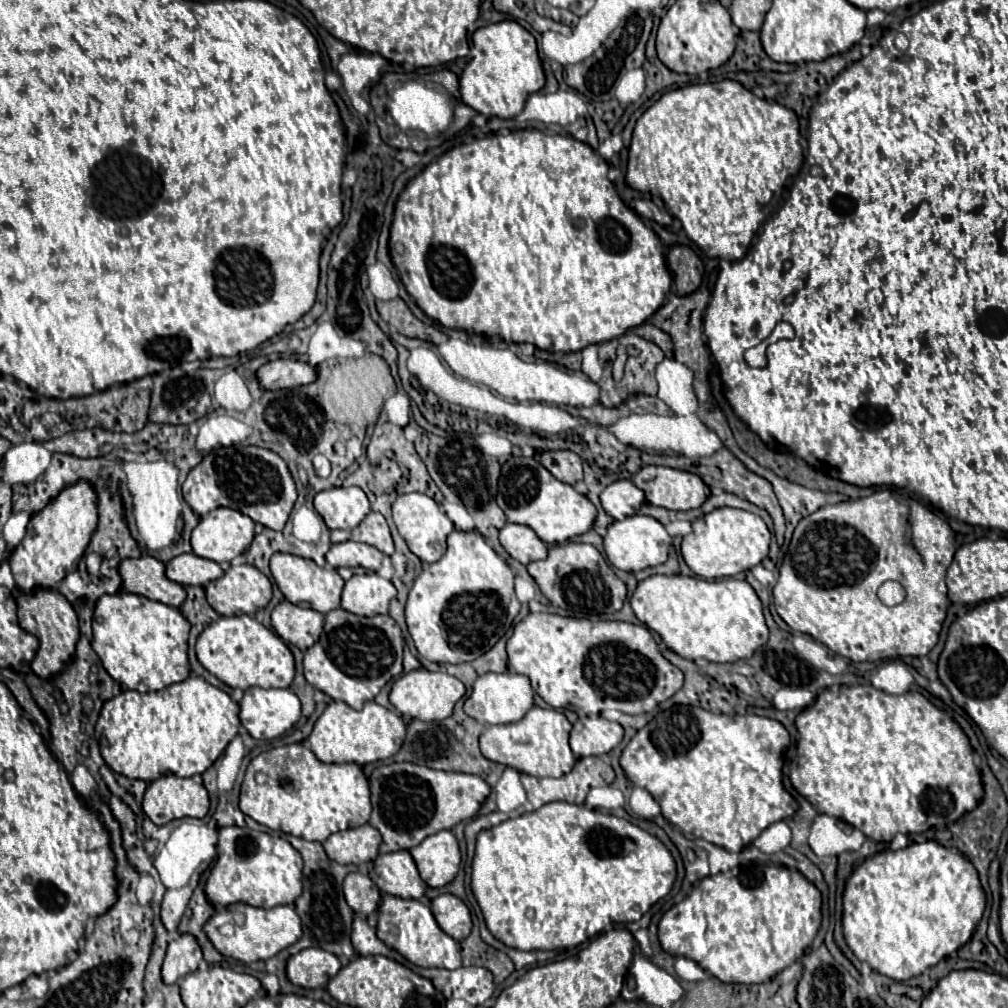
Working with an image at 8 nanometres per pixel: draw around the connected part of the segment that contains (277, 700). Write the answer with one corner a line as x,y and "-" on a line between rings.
250,687
240,701
240,721
254,739
274,739
300,719
300,701
290,689

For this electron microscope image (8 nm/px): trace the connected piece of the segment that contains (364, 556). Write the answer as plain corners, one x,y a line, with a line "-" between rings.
356,541
336,543
326,553
326,561
332,567
364,567
364,569
378,571
382,565
382,559
384,559
382,551
378,551
372,545
356,543

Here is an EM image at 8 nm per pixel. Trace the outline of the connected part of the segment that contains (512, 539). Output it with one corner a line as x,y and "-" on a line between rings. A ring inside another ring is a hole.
506,523
500,531
500,545
512,559
520,561
522,565
544,559
548,555
548,545
542,543
540,537
526,525

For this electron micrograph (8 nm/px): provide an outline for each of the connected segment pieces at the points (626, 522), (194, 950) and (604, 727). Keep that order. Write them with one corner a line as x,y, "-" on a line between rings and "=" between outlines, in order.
632,515
622,521
614,521
604,535
604,551
610,565
622,571
642,571
646,567
662,565
668,559
670,551
670,535
666,533
664,525
648,515
=
178,935
174,943
168,943
168,951
162,965
162,981
166,985
178,983
180,977
194,973
202,961
202,951
192,935
=
584,717
578,719
572,725
570,731
570,747
574,747
574,755
576,757
588,757
588,755
604,755
608,751
612,751
624,737
624,729
622,725
614,723
614,721
606,721
604,717

